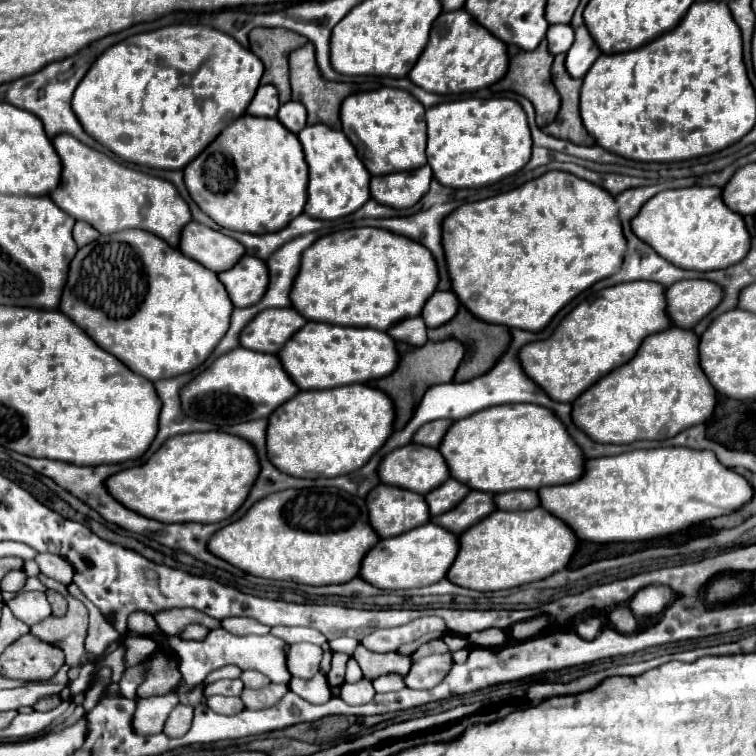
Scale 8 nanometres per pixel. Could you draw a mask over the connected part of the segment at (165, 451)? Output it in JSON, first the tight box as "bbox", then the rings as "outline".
{"bbox":[107,431,259,523],"outline":[[[223,431],[185,433],[167,439],[145,465],[113,475],[107,487],[111,487],[115,499],[127,503],[127,509],[151,515],[151,519],[163,523],[219,523],[229,519],[245,503],[259,471],[257,451],[247,439]]]}

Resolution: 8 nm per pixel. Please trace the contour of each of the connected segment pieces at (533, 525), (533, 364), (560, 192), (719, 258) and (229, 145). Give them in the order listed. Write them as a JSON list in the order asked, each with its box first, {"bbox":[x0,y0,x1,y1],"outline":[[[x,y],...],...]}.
[{"bbox":[447,507,579,591],"outline":[[[543,507],[531,511],[495,511],[491,519],[483,519],[483,523],[477,523],[477,527],[463,533],[459,555],[451,565],[451,575],[447,575],[447,579],[475,591],[521,587],[565,569],[579,549],[579,543],[575,531]]]},{"bbox":[521,281,673,403],"outline":[[[635,281],[599,291],[591,301],[579,303],[555,329],[551,339],[529,343],[521,349],[523,367],[531,379],[545,387],[555,401],[573,403],[613,369],[629,363],[645,337],[673,327],[667,315],[667,289],[659,283]]]},{"bbox":[443,171,627,331],"outline":[[[549,171],[525,185],[455,209],[443,223],[443,247],[453,291],[459,301],[487,323],[541,331],[579,293],[619,271],[627,251],[615,197],[571,173]]]},{"bbox":[631,187,751,271],"outline":[[[687,187],[687,189],[669,189],[661,191],[639,211],[639,215],[631,221],[631,227],[639,239],[651,243],[663,259],[675,263],[683,269],[695,271],[713,271],[727,269],[741,259],[751,249],[751,235],[743,217],[731,211],[719,187]]]},{"bbox":[185,115,307,233],"outline":[[[243,115],[231,121],[219,137],[185,169],[185,185],[191,199],[199,209],[209,215],[217,225],[231,231],[245,233],[271,233],[281,231],[303,213],[307,201],[307,163],[297,135],[291,135],[277,119],[255,119],[253,115]]]}]

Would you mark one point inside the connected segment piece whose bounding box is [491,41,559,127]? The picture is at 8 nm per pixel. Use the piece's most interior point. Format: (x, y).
(528, 74)

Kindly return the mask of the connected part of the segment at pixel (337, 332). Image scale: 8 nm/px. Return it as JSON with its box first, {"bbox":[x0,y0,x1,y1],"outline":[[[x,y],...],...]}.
{"bbox":[279,321,399,389],"outline":[[[309,321],[279,353],[279,359],[283,359],[283,367],[287,367],[287,373],[291,373],[299,389],[331,389],[391,375],[397,369],[399,353],[395,339],[385,331]]]}

